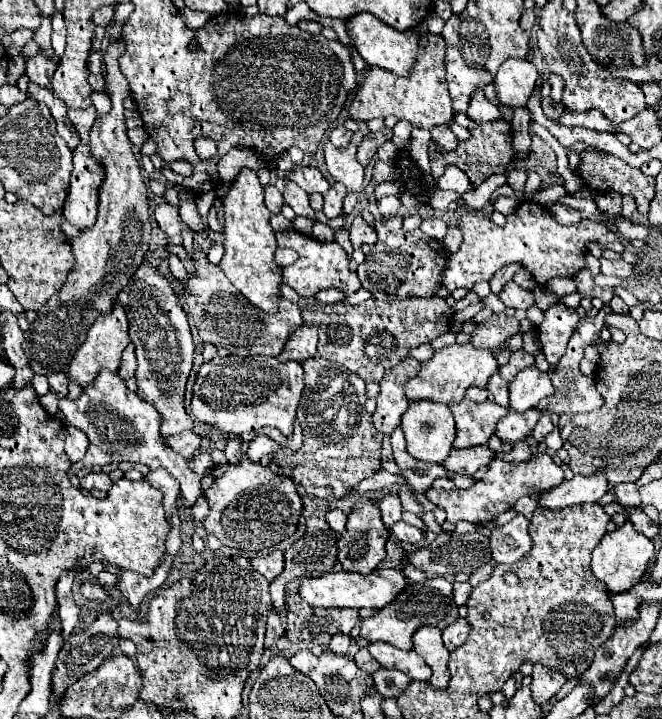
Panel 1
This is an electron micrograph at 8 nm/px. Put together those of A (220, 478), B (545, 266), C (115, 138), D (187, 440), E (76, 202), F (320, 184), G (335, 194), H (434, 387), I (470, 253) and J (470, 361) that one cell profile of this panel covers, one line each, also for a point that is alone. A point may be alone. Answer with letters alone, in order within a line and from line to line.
A
B I
C
D
E
F
G
H J

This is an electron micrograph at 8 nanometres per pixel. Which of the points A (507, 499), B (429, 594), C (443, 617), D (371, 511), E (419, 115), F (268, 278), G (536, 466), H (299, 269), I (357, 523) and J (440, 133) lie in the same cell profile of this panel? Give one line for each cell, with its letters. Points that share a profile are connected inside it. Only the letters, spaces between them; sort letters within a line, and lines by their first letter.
A G
B C
D I
E
F
H
J

